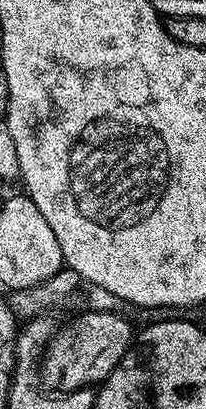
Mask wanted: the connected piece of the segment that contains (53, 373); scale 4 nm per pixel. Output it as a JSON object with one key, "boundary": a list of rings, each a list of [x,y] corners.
{"boundary":[[[84,311],[76,314],[72,323],[67,323],[51,336],[41,355],[41,375],[51,383],[63,379],[64,392],[79,391],[83,387],[102,384],[131,348],[133,330],[126,314],[118,311]]]}

